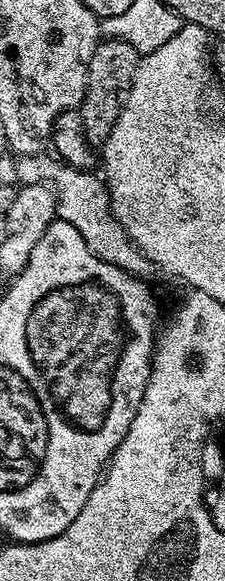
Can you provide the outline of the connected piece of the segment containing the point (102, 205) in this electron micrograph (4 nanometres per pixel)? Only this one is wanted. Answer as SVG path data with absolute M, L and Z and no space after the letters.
M47 153L30 154L17 157L16 178L17 183L34 185L47 183L55 191L56 213L59 221L74 224L78 232L82 232L82 240L102 260L114 264L123 270L129 270L137 276L147 275L150 263L132 243L122 224L112 215L112 205L108 199L108 187L95 173L87 170L76 170L73 166L66 166L63 162Z

